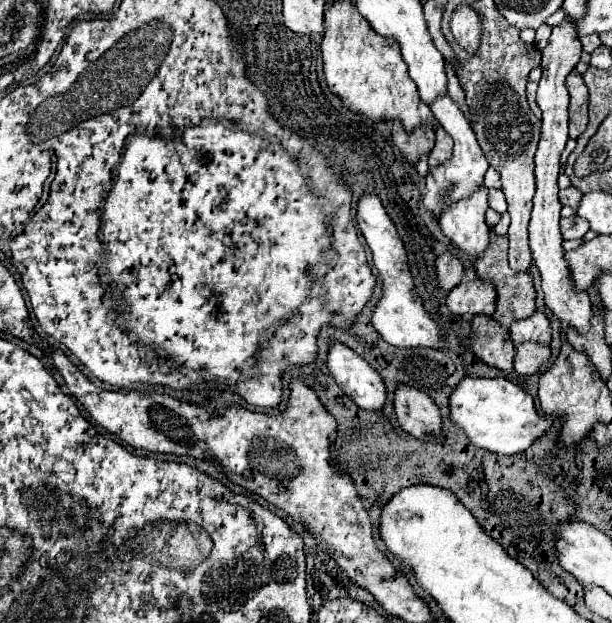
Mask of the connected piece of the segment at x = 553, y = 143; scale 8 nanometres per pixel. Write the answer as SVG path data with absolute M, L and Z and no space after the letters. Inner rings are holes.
M564 17L562 23L552 27L552 35L548 45L542 49L542 79L538 87L538 107L542 111L542 135L538 143L538 151L534 157L536 163L536 195L534 195L534 209L530 219L530 251L538 271L542 275L542 291L546 295L548 309L566 325L576 327L578 331L586 333L590 329L592 319L592 303L586 291L574 287L572 271L564 259L562 247L562 233L560 233L560 201L558 201L558 171L560 171L560 155L568 141L568 103L570 95L566 89L566 77L580 61L582 43L578 33L574 33L574 21Z

